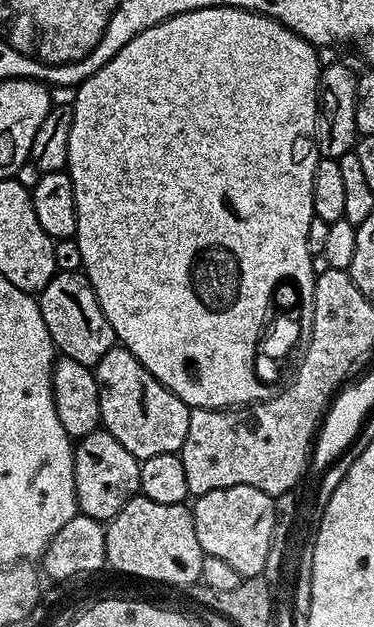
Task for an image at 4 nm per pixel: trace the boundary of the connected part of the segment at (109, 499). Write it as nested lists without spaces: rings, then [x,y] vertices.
[[[102,429],[82,436],[74,444],[74,449],[73,473],[75,474],[75,492],[79,502],[79,511],[100,521],[111,520],[139,491],[140,460],[135,459],[133,453],[129,453],[129,449],[121,445],[121,441],[117,441],[110,433]]]

